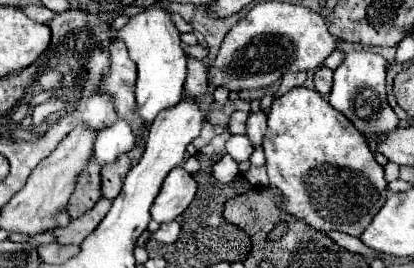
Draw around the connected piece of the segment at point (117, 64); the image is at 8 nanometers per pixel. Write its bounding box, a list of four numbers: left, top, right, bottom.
[100,40,136,114]

